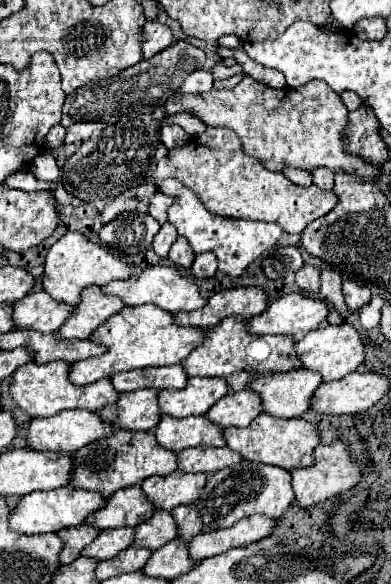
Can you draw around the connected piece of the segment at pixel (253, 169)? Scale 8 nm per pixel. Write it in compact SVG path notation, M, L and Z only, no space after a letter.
M208 126L200 136L194 136L184 146L170 150L158 160L156 170L148 174L144 182L158 188L166 178L176 178L190 188L212 214L276 222L288 234L302 234L308 222L328 214L336 204L334 192L318 190L314 184L302 188L292 184L282 172L266 170L256 158L250 158L242 152L242 142L230 128L220 126Z

